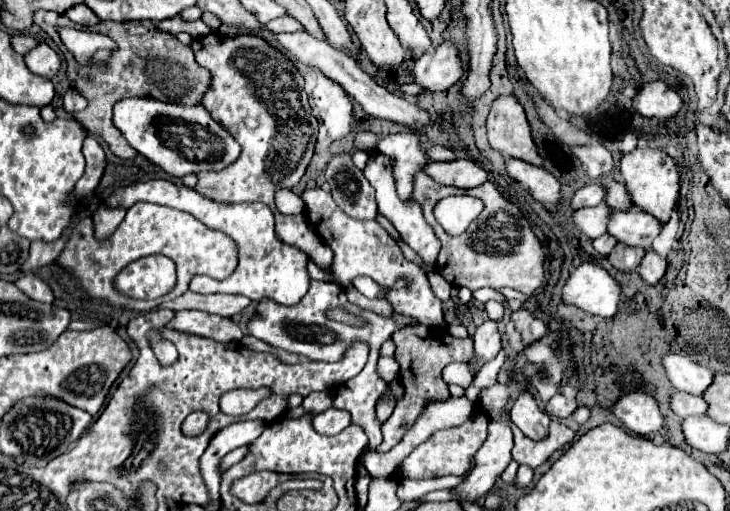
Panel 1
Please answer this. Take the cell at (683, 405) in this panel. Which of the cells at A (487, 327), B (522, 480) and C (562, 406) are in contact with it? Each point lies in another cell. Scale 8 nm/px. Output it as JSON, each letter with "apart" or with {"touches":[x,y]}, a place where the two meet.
{"A":"apart","B":"apart","C":"apart"}

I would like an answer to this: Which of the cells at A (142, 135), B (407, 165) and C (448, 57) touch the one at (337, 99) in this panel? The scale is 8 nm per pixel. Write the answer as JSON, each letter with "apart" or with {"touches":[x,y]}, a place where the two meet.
{"A":"apart","B":"apart","C":"apart"}

